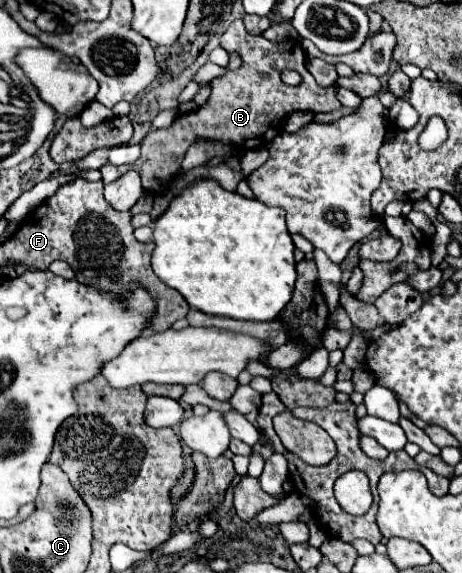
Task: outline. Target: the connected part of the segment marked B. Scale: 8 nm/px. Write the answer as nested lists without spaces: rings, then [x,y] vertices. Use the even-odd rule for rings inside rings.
[[[235,20],[221,36],[221,46],[227,52],[239,52],[243,64],[237,70],[213,78],[213,82],[209,84],[211,96],[201,108],[177,116],[177,120],[169,128],[153,130],[143,138],[141,156],[133,164],[127,164],[129,170],[139,172],[143,180],[143,190],[147,192],[165,190],[173,174],[181,168],[181,160],[195,138],[215,138],[221,142],[237,140],[237,146],[241,148],[261,148],[277,136],[279,124],[285,120],[287,114],[295,110],[335,112],[343,108],[343,104],[335,98],[335,86],[317,88],[317,82],[305,68],[305,52],[299,40],[269,42],[263,36],[247,34],[243,22]],[[285,68],[295,68],[295,72],[301,74],[301,84],[297,86],[285,84],[281,80],[281,72]]]

